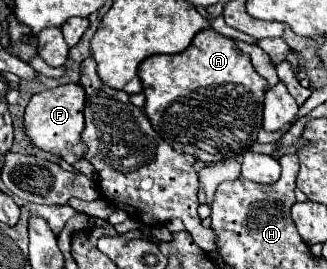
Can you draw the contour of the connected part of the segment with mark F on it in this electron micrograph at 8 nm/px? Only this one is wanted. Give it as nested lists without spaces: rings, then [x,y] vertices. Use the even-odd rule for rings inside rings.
[[[79,83],[59,85],[55,89],[33,95],[25,109],[25,129],[33,145],[37,145],[43,151],[51,151],[67,163],[75,163],[85,153],[85,145],[81,141],[81,131],[85,127],[83,103],[85,91]]]

